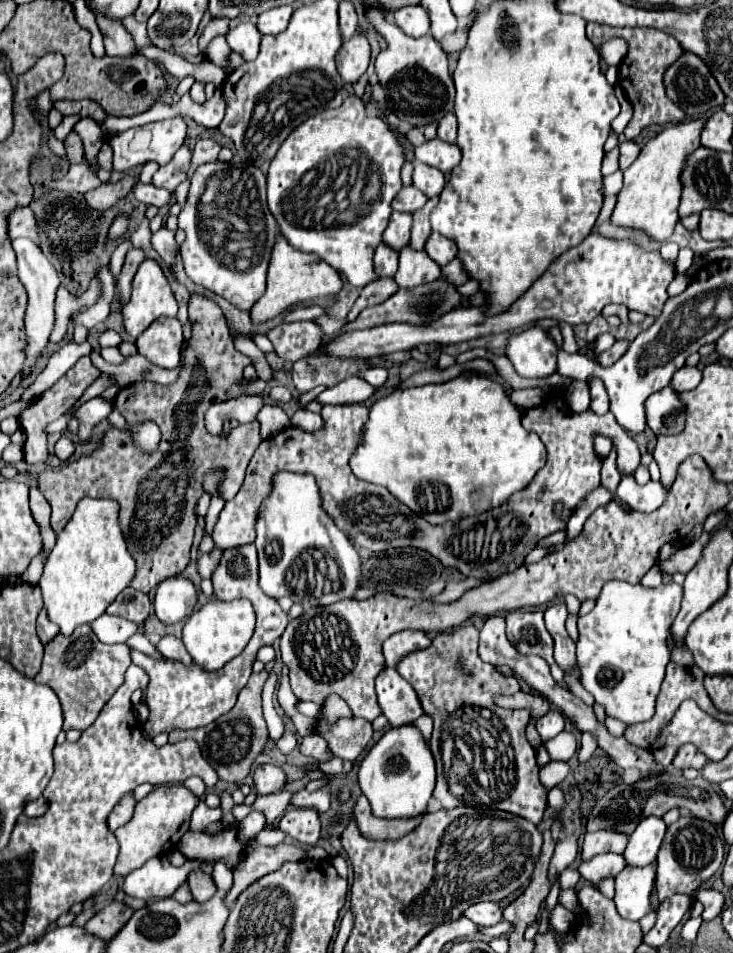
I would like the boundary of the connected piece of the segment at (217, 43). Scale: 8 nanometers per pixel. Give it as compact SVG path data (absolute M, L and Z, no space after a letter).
M218 35L218 37L214 37L214 39L210 41L210 45L206 47L204 53L206 53L206 57L208 57L212 63L224 67L224 65L226 65L226 57L228 57L228 53L232 53L232 51L228 49L226 37L224 37L224 35Z

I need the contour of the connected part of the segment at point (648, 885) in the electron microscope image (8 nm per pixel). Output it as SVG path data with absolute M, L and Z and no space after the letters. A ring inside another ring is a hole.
M656 865L624 867L616 875L616 909L624 919L640 921L652 911L652 887L656 877Z

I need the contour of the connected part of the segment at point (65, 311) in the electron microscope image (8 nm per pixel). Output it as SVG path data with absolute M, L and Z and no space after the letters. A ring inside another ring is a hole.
M98 279L92 281L92 285L88 287L88 291L84 291L82 295L73 295L60 285L57 289L55 299L55 323L54 329L50 336L50 341L60 343L68 332L68 325L72 315L80 309L80 307L90 307L96 303L96 299L100 297L100 285Z

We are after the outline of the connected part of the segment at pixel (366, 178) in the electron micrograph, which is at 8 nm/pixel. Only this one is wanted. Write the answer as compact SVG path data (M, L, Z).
M350 95L350 97L344 99L344 103L340 107L326 109L324 113L318 113L316 117L310 117L308 121L304 121L302 125L298 125L288 135L288 141L284 141L284 145L280 145L280 153L276 153L276 157L272 159L270 169L268 169L268 207L270 207L270 213L278 221L280 233L288 239L290 245L294 245L300 251L320 255L326 263L330 263L334 269L338 269L342 275L346 275L346 279L354 287L366 287L366 285L370 285L370 283L374 283L378 279L378 275L374 273L372 255L374 255L374 249L382 243L382 233L384 233L384 229L388 225L388 219L390 219L390 213L392 213L390 203L396 197L396 193L400 191L400 187L402 187L400 167L402 167L404 161L406 161L404 159L404 145L402 145L398 133L384 119L380 119L380 117L368 117L362 99L356 97L356 95Z

